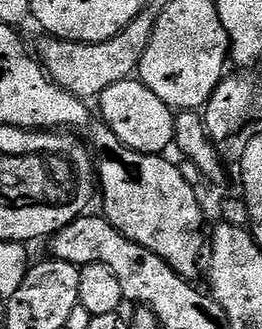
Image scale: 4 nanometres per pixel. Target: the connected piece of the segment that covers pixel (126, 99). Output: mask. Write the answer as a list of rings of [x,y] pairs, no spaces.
[[[140,80],[111,84],[111,88],[102,92],[99,105],[100,121],[109,126],[111,132],[115,132],[115,136],[119,136],[119,140],[127,148],[144,154],[164,155],[165,149],[174,145],[174,111],[170,110],[167,104],[163,104],[163,100],[159,100],[159,96],[155,96],[155,92],[151,92],[151,88],[144,86]]]

